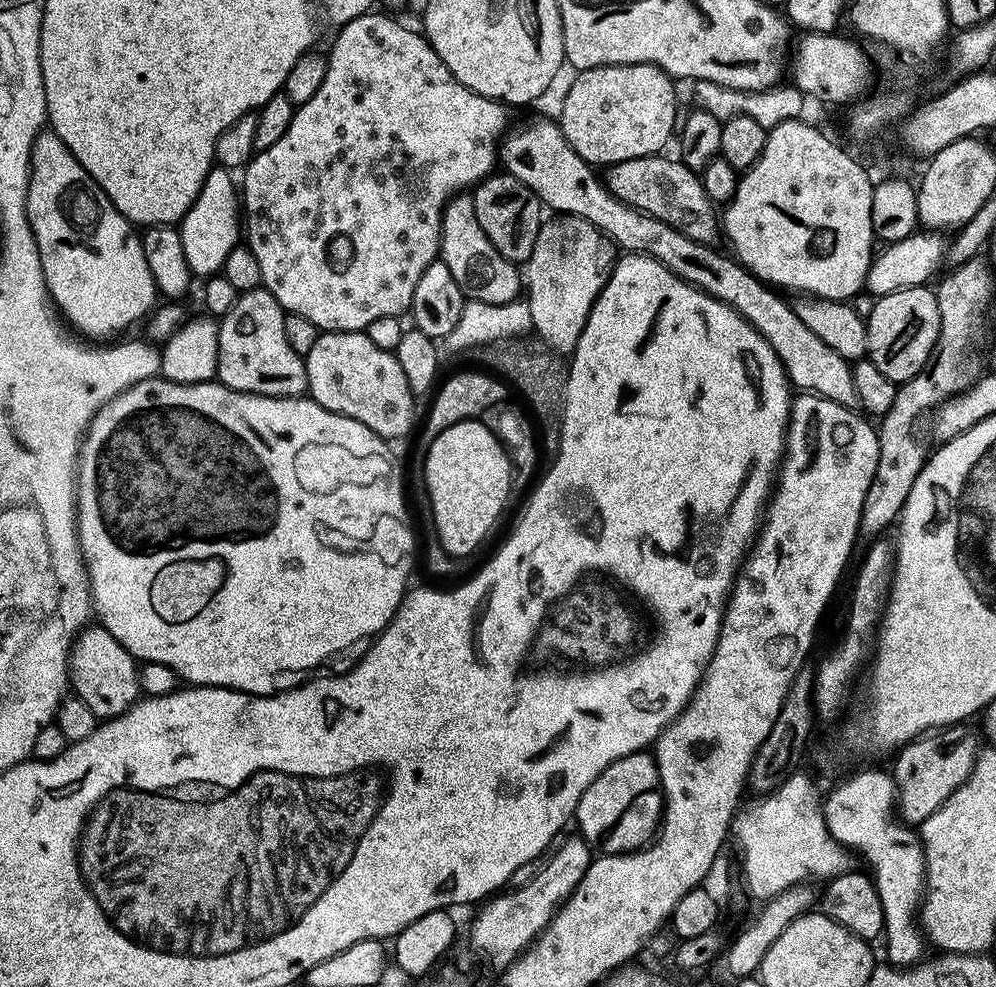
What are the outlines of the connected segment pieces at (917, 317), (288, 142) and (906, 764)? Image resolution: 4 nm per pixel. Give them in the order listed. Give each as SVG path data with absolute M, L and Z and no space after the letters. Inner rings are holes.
M931 287L903 288L879 297L872 313L867 313L868 351L867 359L893 385L914 378L924 368L924 363L936 345L940 333L940 315L936 293Z
M376 15L359 16L340 28L342 30L332 44L332 52L327 53L328 69L326 78L322 78L322 86L318 86L318 94L314 94L310 102L297 107L290 122L290 130L286 130L286 134L282 134L282 138L278 138L278 142L274 142L274 146L270 146L265 152L256 152L242 172L242 212L246 217L246 246L254 254L254 258L258 258L261 285L270 294L274 294L285 313L302 314L302 318L310 318L314 326L325 332L363 332L370 326L370 322L374 322L374 318L400 316L411 309L418 278L422 278L426 266L433 264L440 254L440 223L445 204L453 196L479 184L485 176L492 175L498 164L498 145L510 128L509 109L501 101L480 96L457 82L454 74L450 74L446 62L438 58L432 45L419 31L416 33L403 28L398 21L391 20L391 15ZM336 236L345 236L353 244L353 254L341 268L334 266L328 259L328 243Z
M959 724L919 737L897 753L892 775L898 791L900 810L902 806L900 818L905 825L923 824L962 782L968 780L976 764L980 746L977 736L966 727L968 726Z

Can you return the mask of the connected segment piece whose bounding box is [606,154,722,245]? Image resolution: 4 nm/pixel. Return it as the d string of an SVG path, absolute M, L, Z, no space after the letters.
M664 154L643 156L611 165L607 169L608 191L629 208L637 208L674 226L674 230L686 234L686 238L715 245L716 235L721 235L722 224L718 219L717 205L706 194L703 179L692 172L680 158L667 160L666 157Z

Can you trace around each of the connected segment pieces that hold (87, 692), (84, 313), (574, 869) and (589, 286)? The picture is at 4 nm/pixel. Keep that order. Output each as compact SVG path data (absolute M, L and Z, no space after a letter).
M85 626L76 634L76 639L72 642L70 649L70 680L74 685L75 695L79 696L90 710L101 721L113 720L116 716L127 712L137 700L141 699L140 691L140 668L136 657L131 656L124 647L110 634L103 626Z
M41 130L32 147L26 214L38 246L38 258L42 262L49 297L59 313L61 310L78 331L88 336L112 336L130 327L135 320L143 321L153 311L158 293L150 266L146 266L144 245L137 229L112 205L94 178L90 178L82 162L70 154L66 142L62 142L62 138L51 130Z
M573 834L556 853L554 852L543 861L545 864L540 869L536 868L531 873L524 885L513 887L512 892L504 890L493 895L481 907L485 908L477 914L476 921L468 932L468 940L472 943L473 950L481 952L490 963L497 964L497 969L507 968L543 932L556 911L571 896L578 882L582 882L594 859L592 845L579 834Z
M568 213L556 214L550 218L552 219L545 219L541 223L531 256L524 264L526 302L530 306L533 331L540 334L545 341L542 342L549 349L560 354L568 354L575 351L578 338L585 328L593 303L600 296L601 290L608 284L609 274L615 267L616 247L589 220Z

